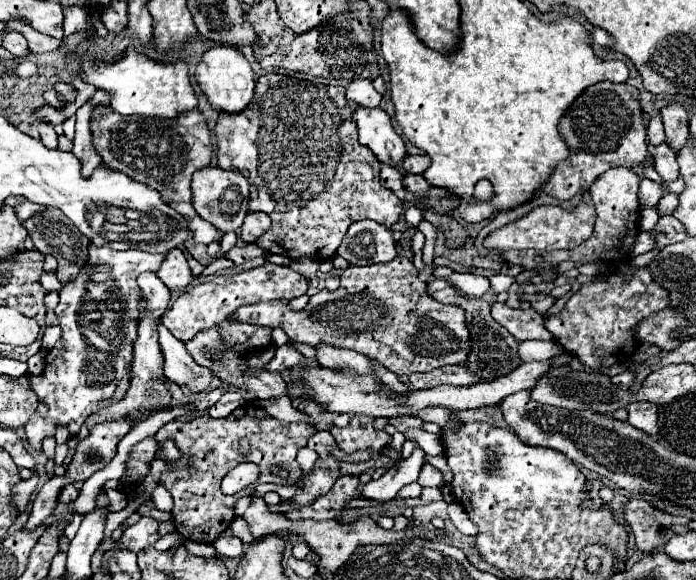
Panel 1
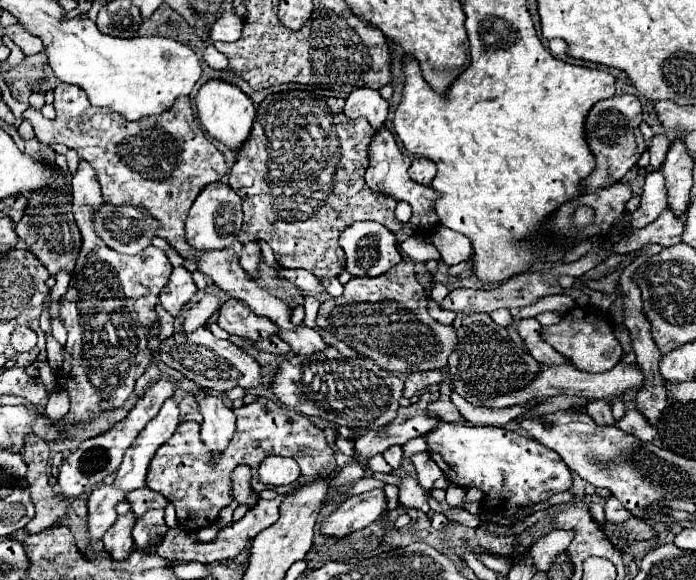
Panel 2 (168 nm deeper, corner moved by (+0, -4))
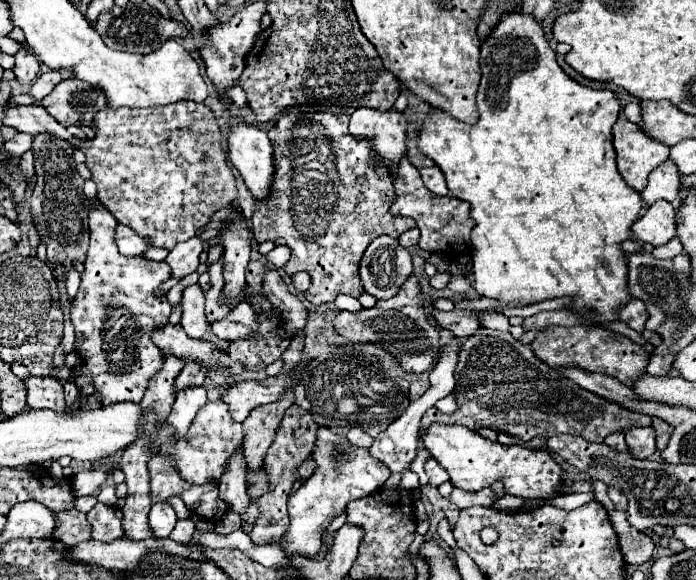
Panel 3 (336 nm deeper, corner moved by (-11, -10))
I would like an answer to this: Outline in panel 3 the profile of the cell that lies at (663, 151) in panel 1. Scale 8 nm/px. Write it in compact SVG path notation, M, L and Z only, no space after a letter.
M660 199L652 207L648 207L648 211L632 225L632 231L640 241L650 243L652 247L664 245L676 235L674 215L674 205L666 199Z

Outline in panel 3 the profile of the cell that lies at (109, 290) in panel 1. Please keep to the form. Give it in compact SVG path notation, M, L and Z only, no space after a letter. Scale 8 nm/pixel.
M88 199L90 215L90 249L88 257L84 261L84 275L80 289L76 297L72 299L72 325L76 329L76 353L88 367L92 375L94 391L100 395L102 405L114 405L122 401L140 403L144 397L144 391L148 387L148 381L156 371L160 371L160 365L164 365L162 351L152 343L152 333L160 331L168 323L168 317L172 313L172 307L164 295L156 295L154 289L158 289L164 281L172 277L172 271L166 261L150 261L146 257L124 257L118 253L118 247L114 243L114 225L118 225L116 217L100 203L100 199Z

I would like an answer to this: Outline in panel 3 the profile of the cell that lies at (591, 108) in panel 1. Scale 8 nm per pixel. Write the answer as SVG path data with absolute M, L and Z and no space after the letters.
M620 117L612 127L612 137L618 155L618 171L628 187L640 193L646 187L648 173L668 159L670 147L648 139L648 135L626 117Z

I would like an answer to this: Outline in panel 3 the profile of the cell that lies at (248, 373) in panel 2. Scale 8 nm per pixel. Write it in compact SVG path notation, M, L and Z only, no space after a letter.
M166 325L152 335L152 341L160 351L176 355L182 363L204 363L208 367L208 381L218 387L228 387L228 383L238 381L244 373L244 365L232 363L230 355L212 341L192 339L184 333L180 325Z

